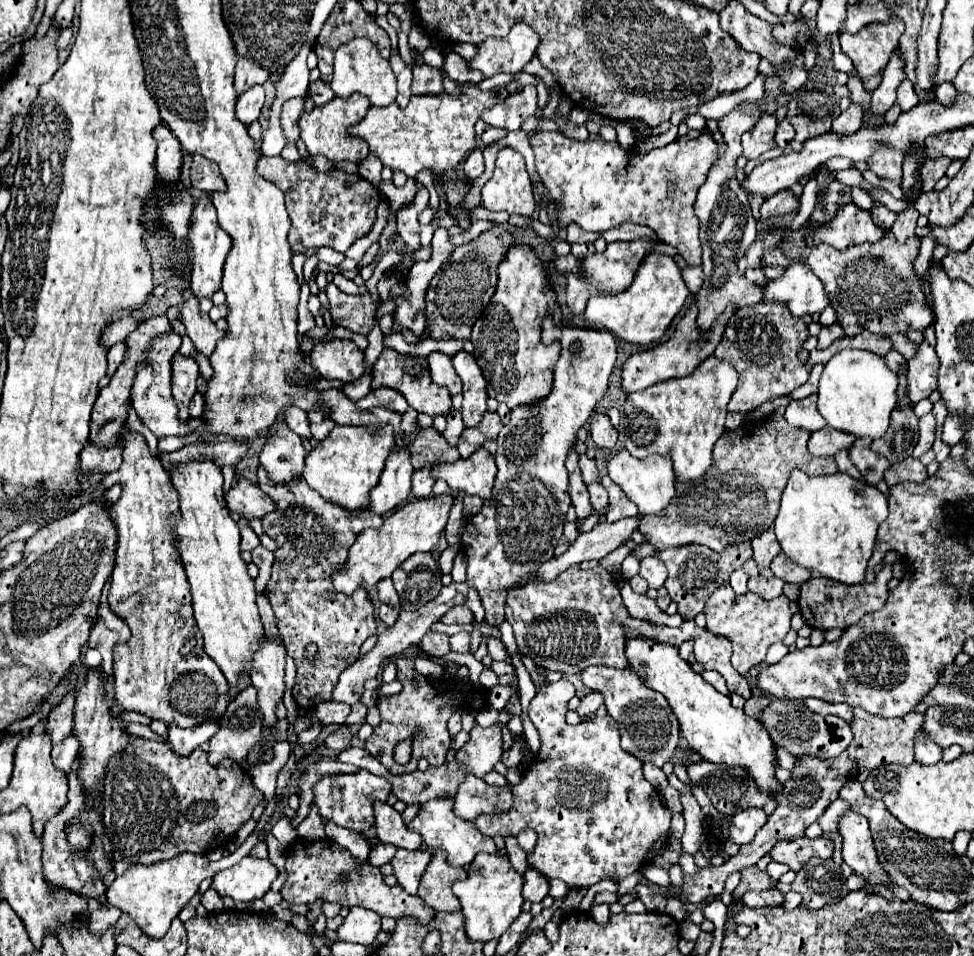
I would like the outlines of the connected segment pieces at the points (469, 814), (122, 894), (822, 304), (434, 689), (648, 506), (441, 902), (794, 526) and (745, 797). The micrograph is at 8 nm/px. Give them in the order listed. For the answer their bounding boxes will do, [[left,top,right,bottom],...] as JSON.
[[453,773,513,821],[107,798,276,939],[763,263,829,317],[365,657,459,775],[607,449,675,515],[417,851,465,913],[775,471,887,585],[687,761,777,815]]

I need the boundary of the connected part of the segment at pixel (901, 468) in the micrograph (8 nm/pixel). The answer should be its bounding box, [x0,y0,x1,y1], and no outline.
[883,459,927,487]

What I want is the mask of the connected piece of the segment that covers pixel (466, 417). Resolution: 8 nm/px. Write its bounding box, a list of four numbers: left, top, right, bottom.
[453,351,487,427]

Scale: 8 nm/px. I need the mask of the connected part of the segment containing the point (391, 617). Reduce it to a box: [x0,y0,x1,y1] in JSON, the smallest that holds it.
[379,605,399,627]

